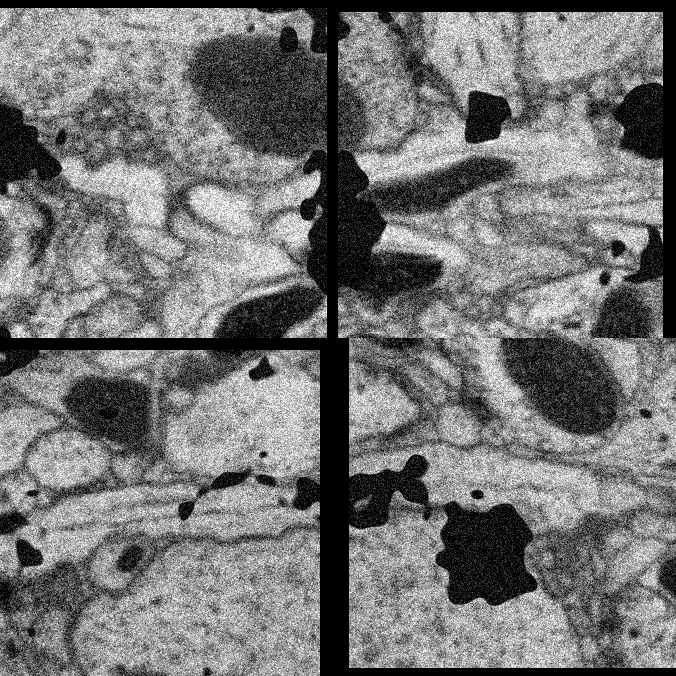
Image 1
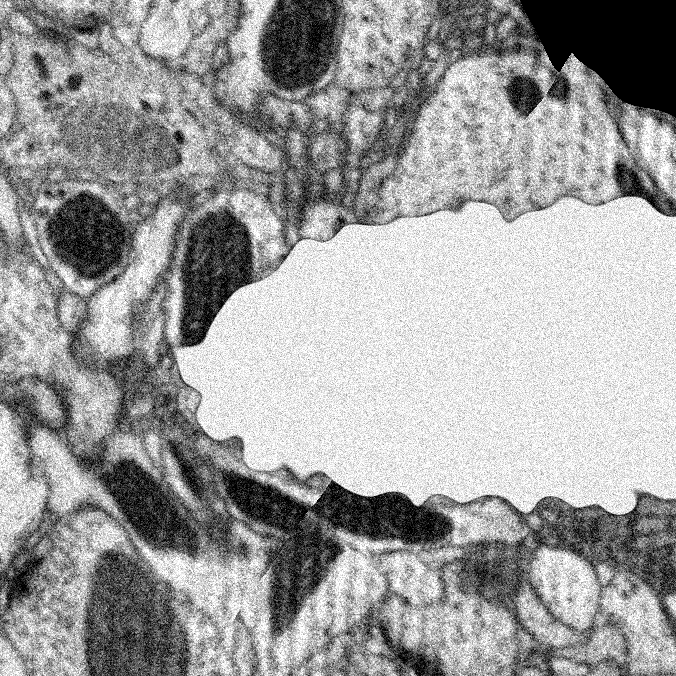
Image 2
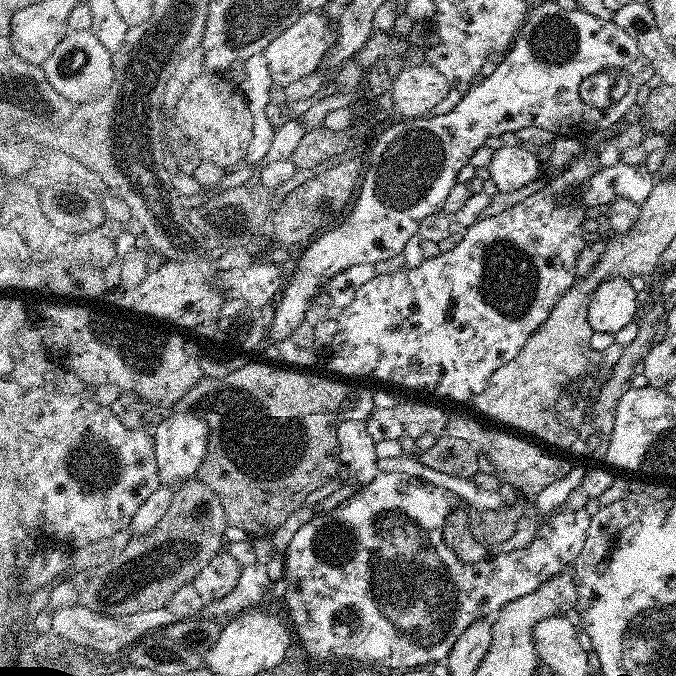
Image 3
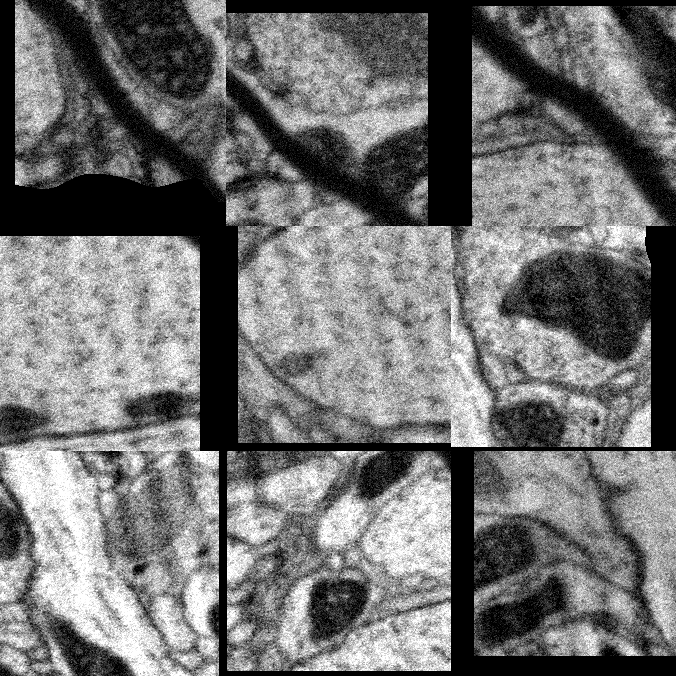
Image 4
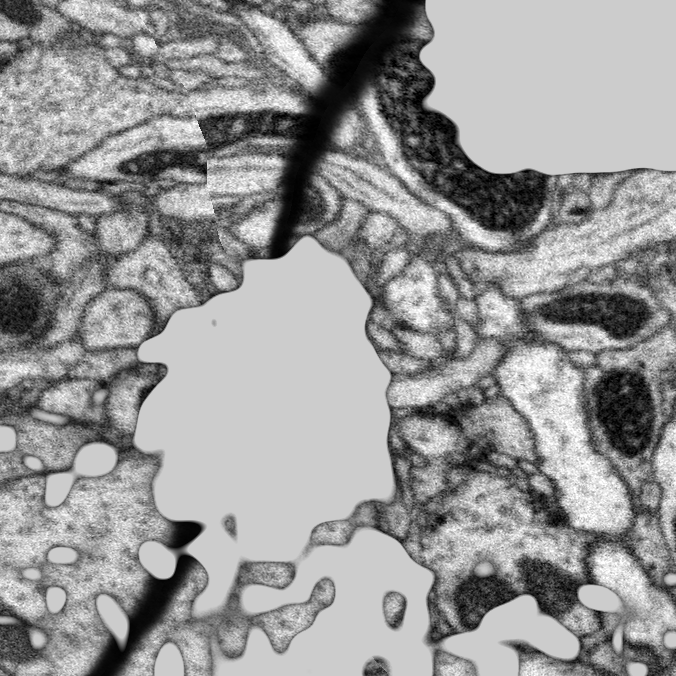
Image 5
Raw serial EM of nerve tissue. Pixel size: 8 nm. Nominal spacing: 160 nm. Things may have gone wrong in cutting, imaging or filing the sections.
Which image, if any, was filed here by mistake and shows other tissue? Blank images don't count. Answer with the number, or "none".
3

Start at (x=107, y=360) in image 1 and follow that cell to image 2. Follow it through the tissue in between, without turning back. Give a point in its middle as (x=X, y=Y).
(x=416, y=582)

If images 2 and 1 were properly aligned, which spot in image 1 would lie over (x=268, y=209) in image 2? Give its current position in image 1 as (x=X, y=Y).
(x=573, y=454)

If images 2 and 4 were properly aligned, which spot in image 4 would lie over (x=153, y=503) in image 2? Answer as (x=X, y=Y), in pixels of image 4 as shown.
(x=536, y=551)

